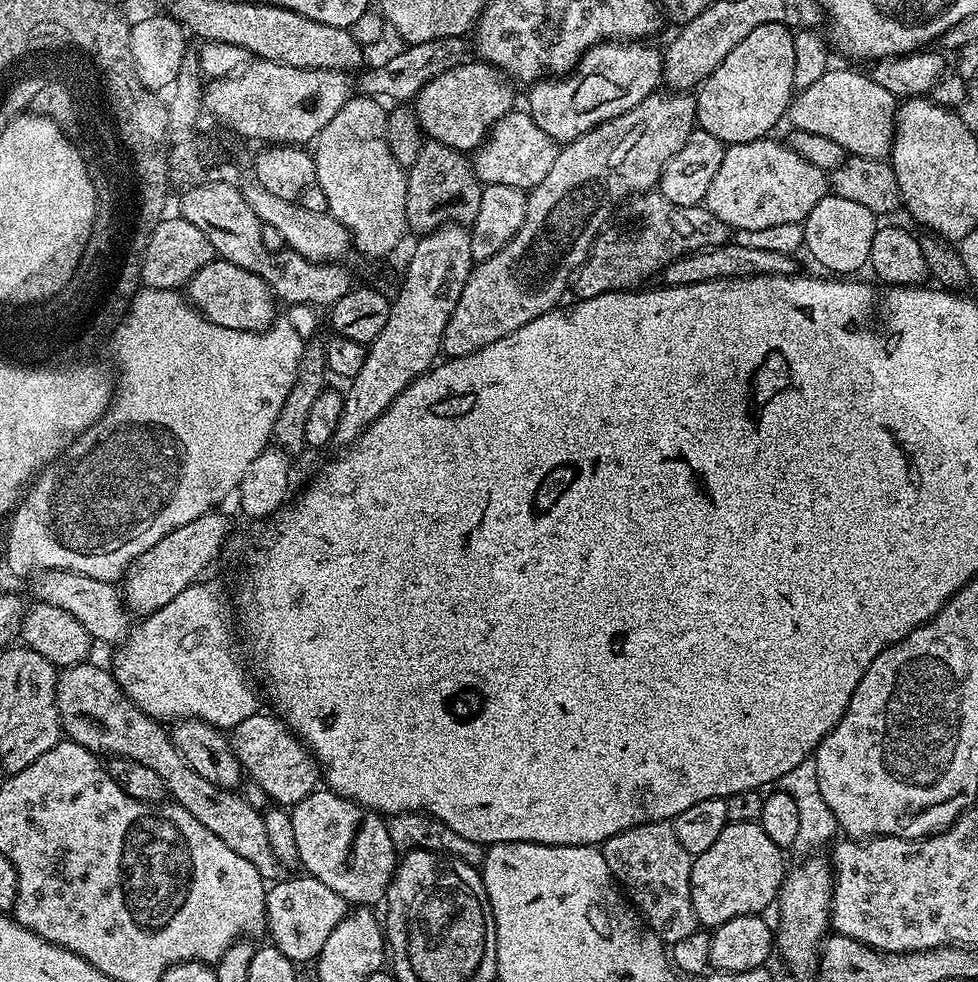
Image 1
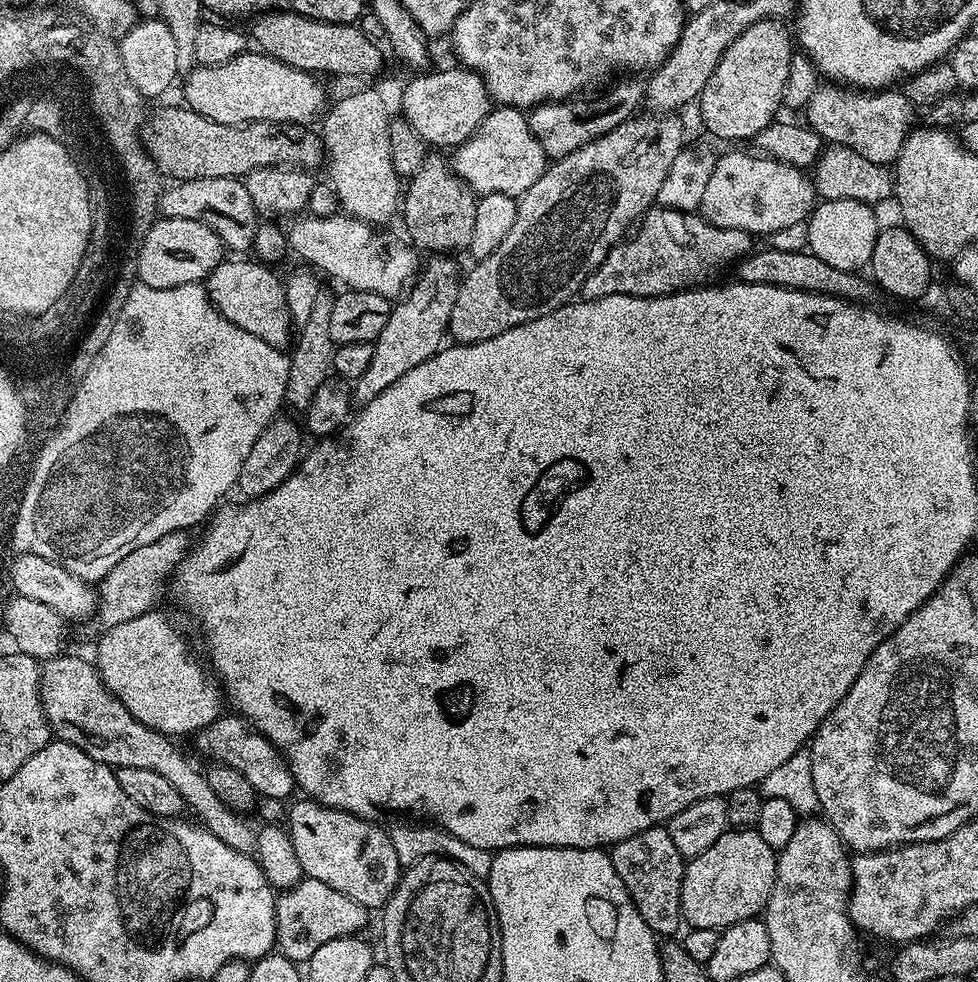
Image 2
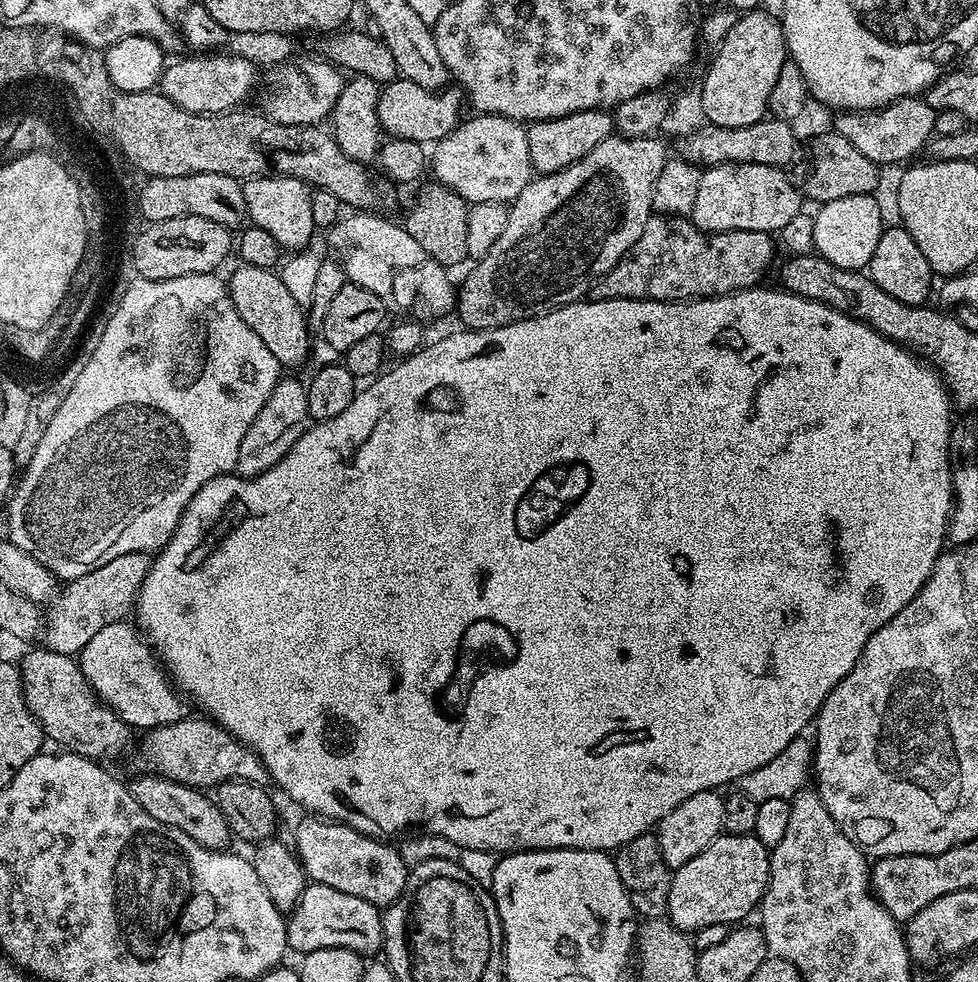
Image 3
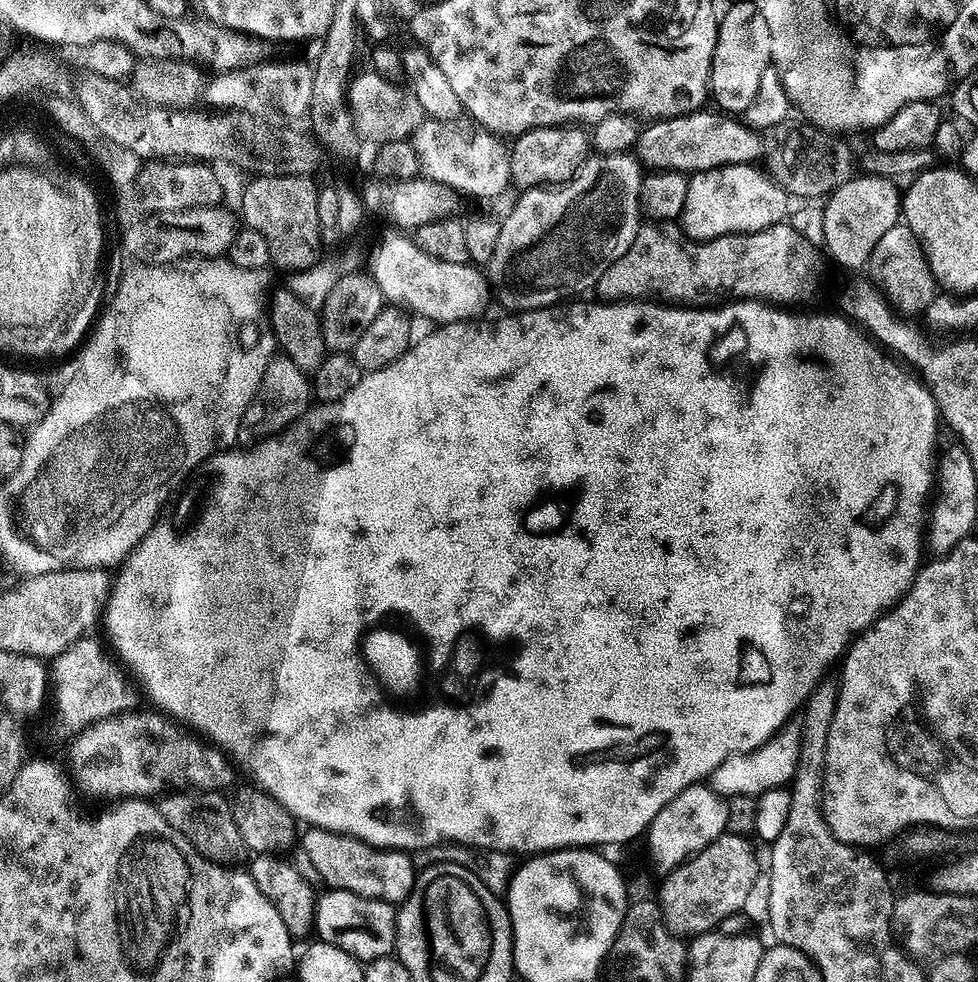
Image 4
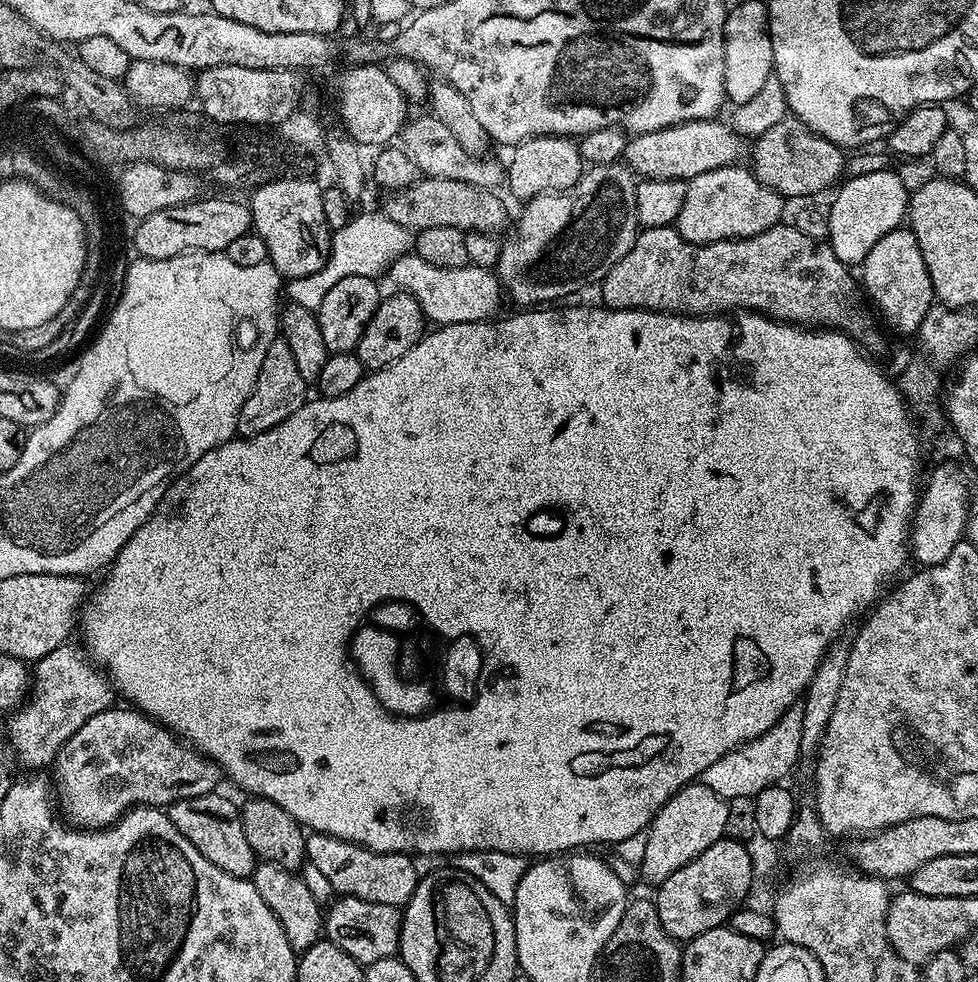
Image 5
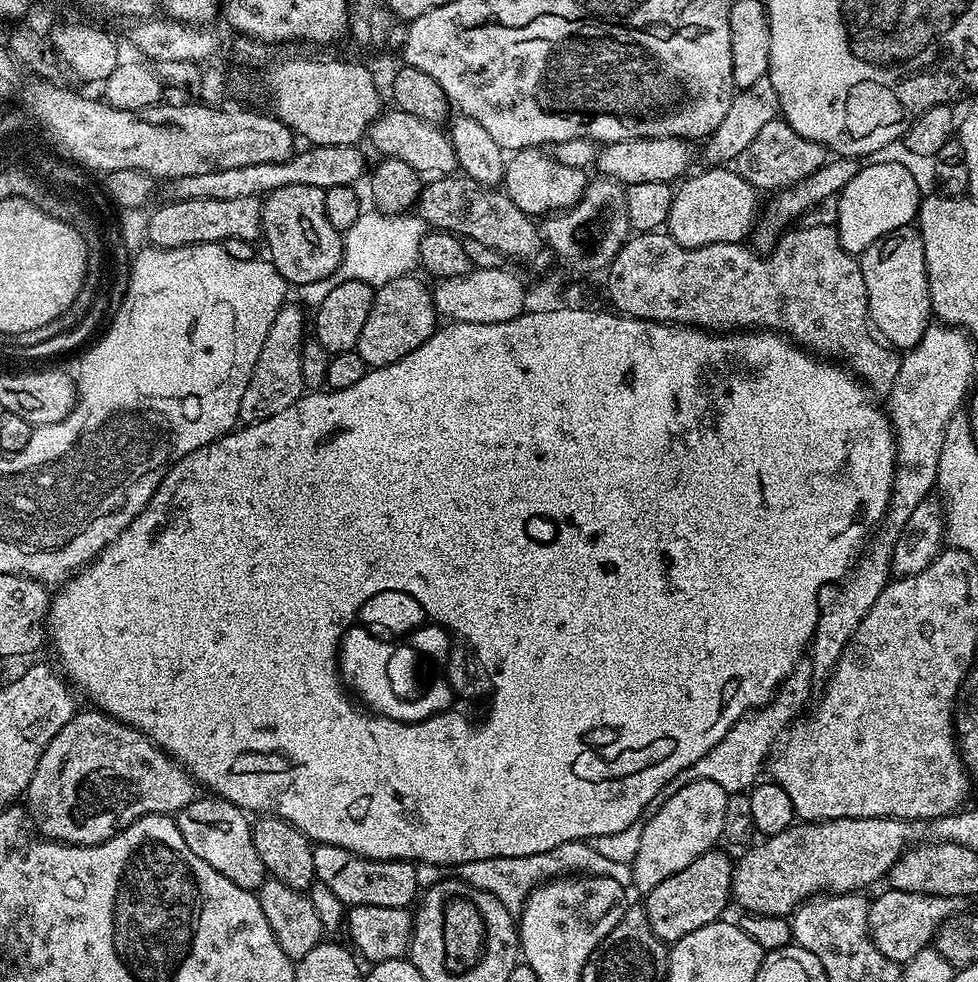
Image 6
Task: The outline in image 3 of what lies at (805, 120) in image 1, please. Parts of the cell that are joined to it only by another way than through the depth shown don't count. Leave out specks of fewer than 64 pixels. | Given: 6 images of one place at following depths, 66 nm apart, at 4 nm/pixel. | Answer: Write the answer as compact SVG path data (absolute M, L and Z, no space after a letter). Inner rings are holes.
M904 96L895 100L885 108L871 108L865 112L841 111L834 124L834 131L846 142L870 158L877 166L884 164L900 164L911 161L928 147L928 140L936 132L937 109L932 108L920 96ZM909 159L909 160L908 160ZM903 160L908 160L904 161Z

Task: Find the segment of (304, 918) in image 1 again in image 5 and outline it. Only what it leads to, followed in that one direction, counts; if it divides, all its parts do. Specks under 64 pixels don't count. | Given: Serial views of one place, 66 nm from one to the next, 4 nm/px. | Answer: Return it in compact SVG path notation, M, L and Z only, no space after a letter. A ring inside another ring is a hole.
M340 896L327 905L322 916L322 932L327 943L338 946L360 965L367 966L379 960L393 959L399 953L401 915L401 909L394 906Z

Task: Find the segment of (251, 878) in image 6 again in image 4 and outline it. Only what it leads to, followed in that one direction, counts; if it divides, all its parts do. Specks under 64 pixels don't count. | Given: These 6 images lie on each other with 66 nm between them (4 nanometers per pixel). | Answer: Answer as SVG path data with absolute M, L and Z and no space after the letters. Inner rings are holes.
M169 792L155 801L155 808L162 818L178 834L182 834L197 848L207 860L215 860L217 864L227 865L242 852L238 828L232 821L232 813L225 797L220 792Z

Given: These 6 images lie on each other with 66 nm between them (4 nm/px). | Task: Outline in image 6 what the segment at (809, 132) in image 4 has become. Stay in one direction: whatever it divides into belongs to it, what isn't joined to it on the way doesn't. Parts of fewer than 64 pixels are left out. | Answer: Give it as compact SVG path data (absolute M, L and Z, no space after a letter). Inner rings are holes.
M777 118L766 122L762 131L751 140L750 146L746 146L746 150L736 156L734 170L746 178L750 186L763 191L765 188L768 194L772 194L779 189L789 188L791 184L802 182L802 178L810 178L810 174L814 174L824 163L826 149L822 145L810 142L810 138L802 138L798 130L791 128L783 118Z

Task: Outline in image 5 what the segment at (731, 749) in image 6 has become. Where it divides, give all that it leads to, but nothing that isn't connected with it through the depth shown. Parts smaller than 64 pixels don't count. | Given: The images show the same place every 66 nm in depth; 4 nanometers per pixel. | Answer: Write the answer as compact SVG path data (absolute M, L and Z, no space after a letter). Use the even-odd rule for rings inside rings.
M800 702L790 705L773 728L766 730L758 738L748 741L747 744L740 745L733 752L728 752L722 758L718 758L718 762L706 766L702 783L710 790L714 790L714 794L727 801L739 796L755 798L762 790L779 785L783 781L780 779L795 766L796 760L801 759L803 709L803 703Z

